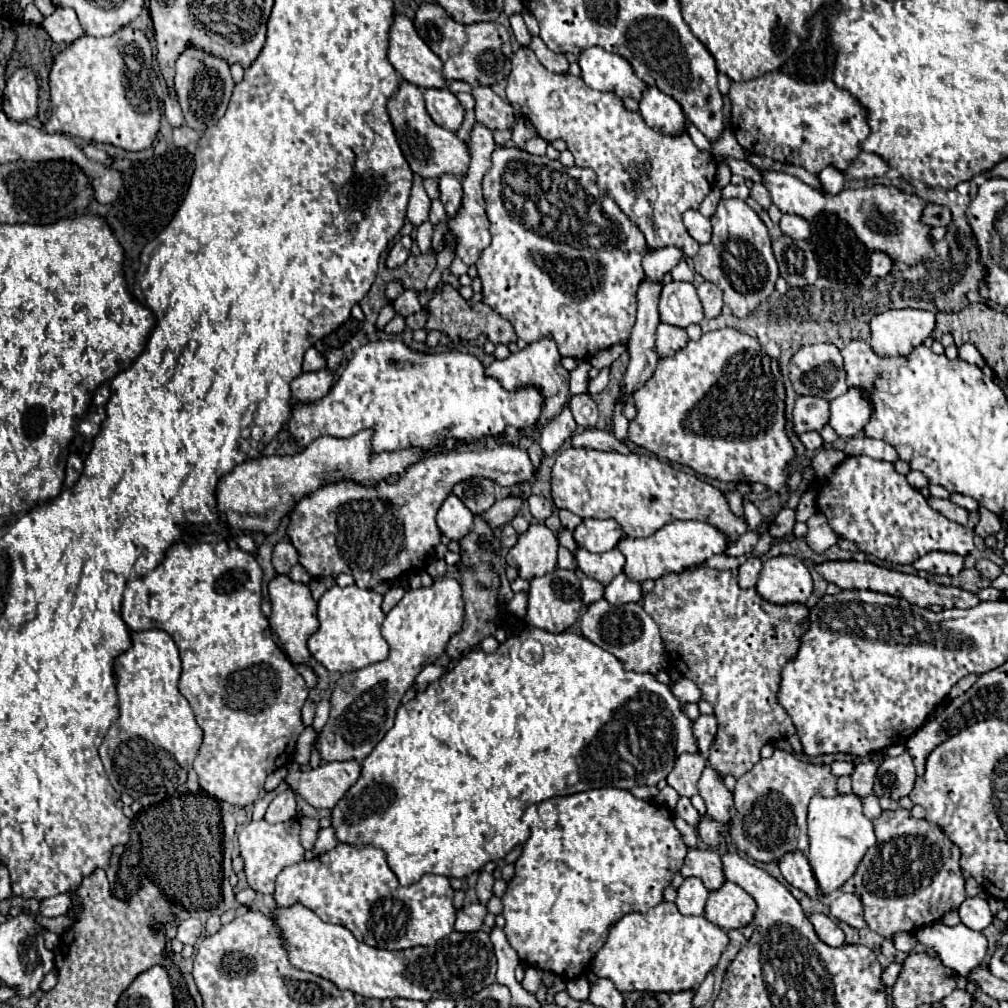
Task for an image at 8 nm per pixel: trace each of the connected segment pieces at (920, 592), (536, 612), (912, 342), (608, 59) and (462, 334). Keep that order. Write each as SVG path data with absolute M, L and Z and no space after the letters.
M826 561L826 563L818 563L816 571L830 583L838 585L840 589L870 589L870 591L880 591L880 593L888 593L894 597L902 597L914 605L920 607L928 607L928 605L940 605L942 609L952 609L952 607L976 607L980 603L980 599L974 593L968 593L964 589L958 587L944 587L938 583L930 583L924 577L918 575L908 575L908 573L900 573L894 569L886 569L886 567L878 567L870 561Z
M554 569L552 573L534 577L530 581L528 613L526 613L528 625L550 631L550 633L562 633L576 623L580 611L582 611L582 589L580 589L580 579L576 577L574 571Z
M892 309L870 321L870 345L880 357L908 355L934 329L934 313L922 309Z
M602 47L582 51L578 63L582 67L584 83L596 91L612 91L620 99L632 97L640 101L642 93L648 89L622 55L608 53Z
M444 285L442 291L434 293L432 299L428 301L426 311L428 311L428 319L426 319L424 329L426 329L426 331L436 329L436 331L444 333L444 335L446 335L448 339L452 339L452 341L474 341L474 339L478 339L480 335L486 335L494 345L498 345L498 343L508 345L508 343L516 341L514 327L512 327L504 317L500 317L498 313L494 313L494 311L492 311L488 305L484 305L484 303L474 303L474 305L470 307L470 305L466 303L466 299L464 299L452 285Z

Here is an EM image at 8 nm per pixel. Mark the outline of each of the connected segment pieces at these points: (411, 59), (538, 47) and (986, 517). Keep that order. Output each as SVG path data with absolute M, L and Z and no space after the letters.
M396 15L390 29L388 59L394 69L408 83L422 89L444 89L448 87L442 75L442 61L432 49L418 37L412 21L408 17Z
M532 37L530 49L536 53L536 57L540 59L540 63L542 63L546 69L550 69L552 73L560 73L560 75L568 73L568 67L570 67L568 59L566 59L564 55L558 55L558 53L550 51L540 37Z
M980 507L980 521L974 529L975 533L983 539L1000 531L1000 517L984 507Z

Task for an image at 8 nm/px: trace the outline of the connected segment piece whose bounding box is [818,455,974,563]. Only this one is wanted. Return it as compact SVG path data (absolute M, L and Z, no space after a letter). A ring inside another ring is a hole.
M866 455L846 457L846 461L834 469L832 477L822 485L818 495L818 511L828 517L830 527L844 539L850 539L858 543L860 551L872 553L882 561L890 563L914 563L918 557L930 553L930 551L942 551L942 553L956 553L960 557L966 557L974 549L974 531L970 527L958 525L938 511L934 511L926 497L920 495L914 487L908 485L906 477L896 473L892 463L876 461Z

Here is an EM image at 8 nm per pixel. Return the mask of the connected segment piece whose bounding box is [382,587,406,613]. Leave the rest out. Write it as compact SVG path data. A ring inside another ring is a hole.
M392 587L392 589L384 595L382 611L384 611L384 613L388 613L388 611L390 611L390 609L392 609L392 607L394 607L402 597L404 597L404 593L406 593L406 591L404 591L402 587Z

